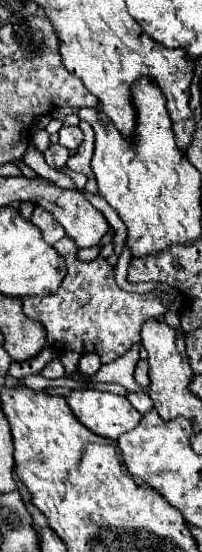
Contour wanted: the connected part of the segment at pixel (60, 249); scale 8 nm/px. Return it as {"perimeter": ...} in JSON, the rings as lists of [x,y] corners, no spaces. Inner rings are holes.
{"perimeter":[[[62,238],[54,244],[54,250],[66,262],[66,278],[60,284],[56,294],[44,298],[24,298],[24,314],[44,324],[48,334],[48,346],[58,352],[72,350],[78,354],[94,352],[100,356],[102,364],[108,364],[120,356],[124,356],[132,344],[140,342],[142,324],[148,320],[160,320],[170,304],[172,296],[168,292],[152,290],[146,294],[124,292],[114,282],[114,268],[96,258],[92,262],[78,262],[76,260],[76,244],[70,238]]]}

